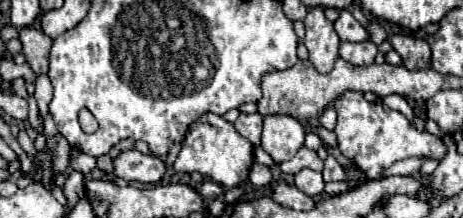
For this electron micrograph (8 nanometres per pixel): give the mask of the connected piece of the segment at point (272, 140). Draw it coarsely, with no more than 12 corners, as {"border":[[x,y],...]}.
{"border":[[291,115],[263,117],[261,147],[283,163],[303,147],[305,127]]}

